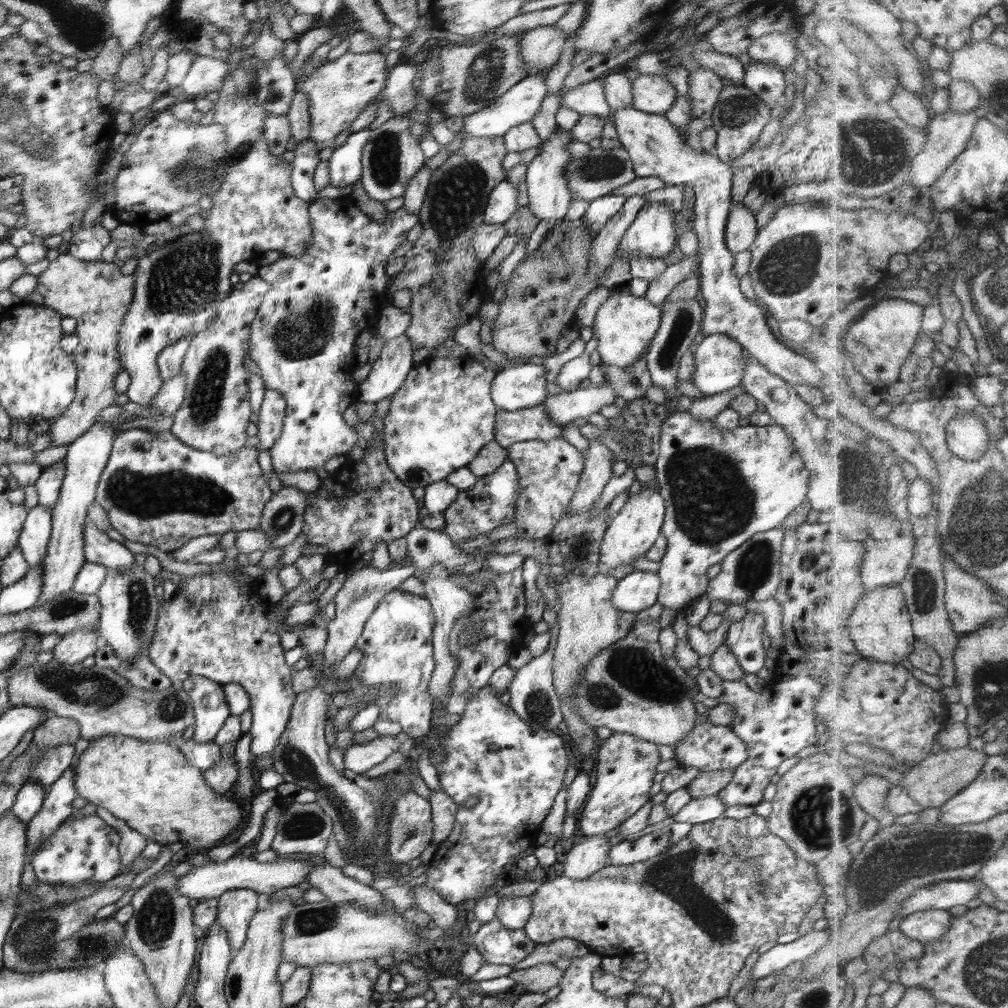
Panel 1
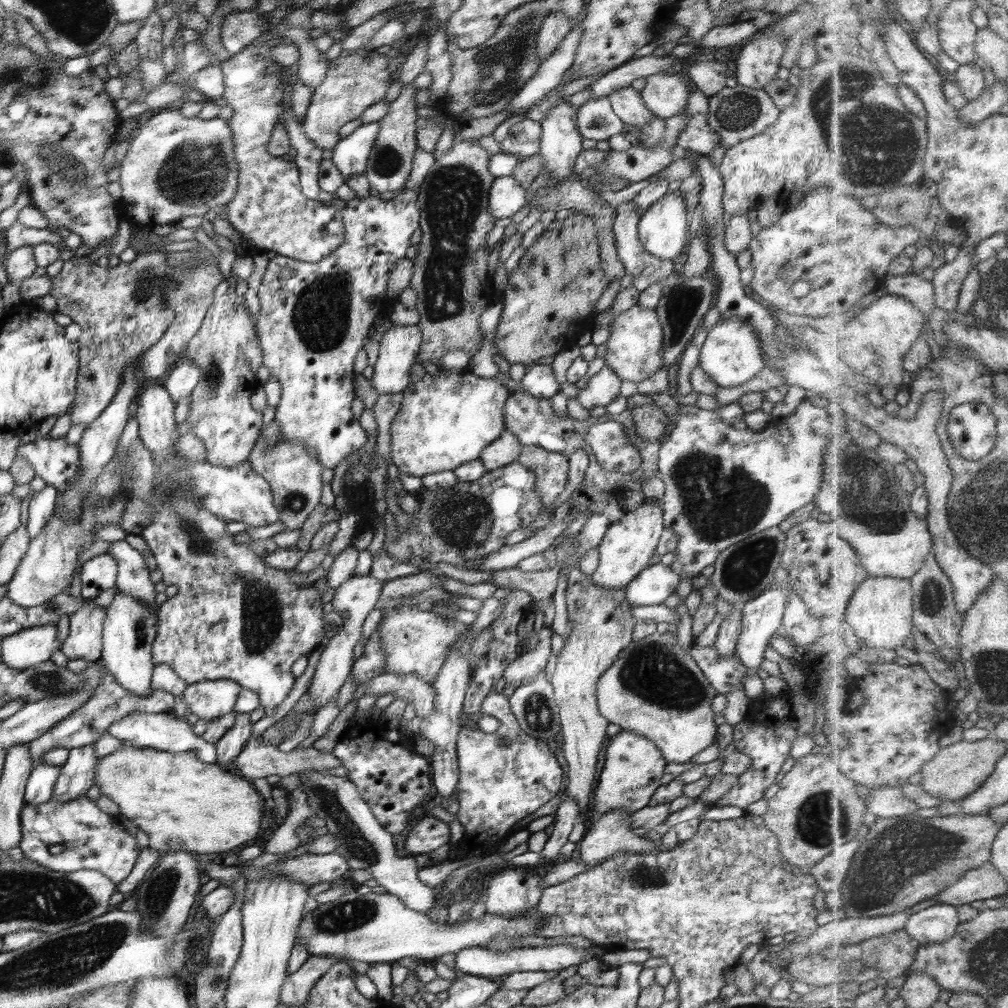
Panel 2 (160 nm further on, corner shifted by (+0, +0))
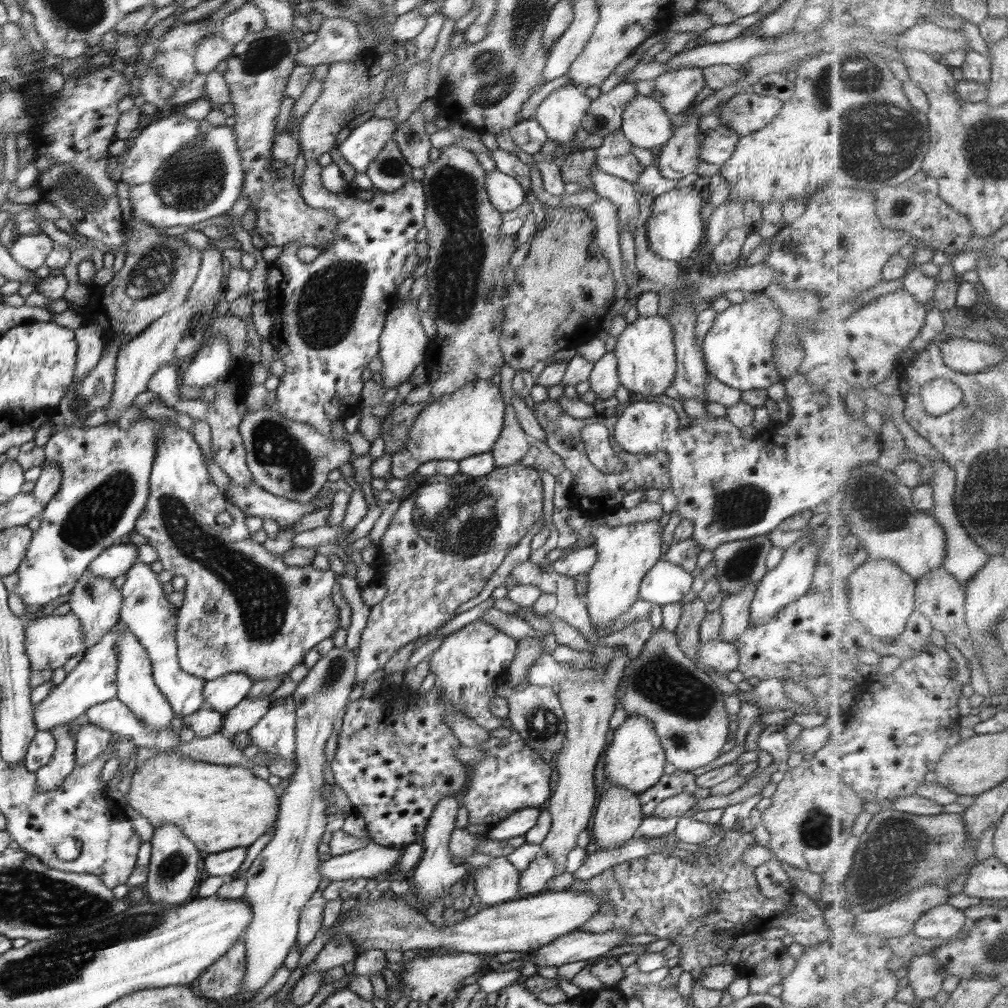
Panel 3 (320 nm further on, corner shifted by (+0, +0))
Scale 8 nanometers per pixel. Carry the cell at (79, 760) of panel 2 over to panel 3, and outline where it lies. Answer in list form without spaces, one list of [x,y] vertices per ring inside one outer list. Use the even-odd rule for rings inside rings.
[[[84,723],[75,738],[75,755],[78,766],[92,762],[110,746],[113,734],[99,726]]]

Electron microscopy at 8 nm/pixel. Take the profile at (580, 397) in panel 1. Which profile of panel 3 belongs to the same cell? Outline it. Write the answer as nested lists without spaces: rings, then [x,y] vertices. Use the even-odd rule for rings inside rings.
[[[614,351],[607,352],[602,358],[595,361],[590,378],[592,392],[599,398],[615,396],[615,390],[620,386],[617,373],[617,358]]]

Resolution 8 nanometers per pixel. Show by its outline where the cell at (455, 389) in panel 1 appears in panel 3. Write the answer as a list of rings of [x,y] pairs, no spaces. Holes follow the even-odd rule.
[[[475,380],[452,394],[438,396],[436,400],[426,404],[420,411],[411,426],[408,440],[405,440],[405,447],[392,456],[391,472],[393,478],[404,479],[407,475],[414,475],[418,468],[426,462],[434,462],[434,460],[460,462],[460,460],[470,456],[492,451],[504,426],[504,408],[506,408],[506,404],[502,399],[499,385],[494,385],[488,380]]]

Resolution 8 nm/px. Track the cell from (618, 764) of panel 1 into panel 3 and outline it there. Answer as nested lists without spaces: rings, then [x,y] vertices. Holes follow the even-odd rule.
[[[627,716],[623,724],[614,729],[612,742],[605,751],[605,780],[635,792],[636,796],[656,784],[664,774],[664,764],[667,762],[664,748],[652,721],[645,716]]]

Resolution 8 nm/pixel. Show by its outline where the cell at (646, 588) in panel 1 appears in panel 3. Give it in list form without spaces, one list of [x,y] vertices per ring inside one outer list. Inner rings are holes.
[[[660,559],[642,579],[638,598],[652,605],[681,603],[691,592],[693,577],[680,565]]]

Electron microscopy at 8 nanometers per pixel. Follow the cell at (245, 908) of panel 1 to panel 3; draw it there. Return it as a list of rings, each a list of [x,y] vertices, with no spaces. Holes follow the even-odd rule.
[[[238,941],[230,951],[220,956],[220,959],[198,978],[198,993],[204,998],[218,1000],[224,1004],[226,1000],[236,997],[246,973],[245,942]]]

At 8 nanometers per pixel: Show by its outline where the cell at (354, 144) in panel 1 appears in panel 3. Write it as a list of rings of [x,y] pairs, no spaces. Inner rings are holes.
[[[372,117],[351,130],[351,134],[335,149],[334,154],[344,157],[356,172],[365,173],[368,165],[383,151],[389,140],[393,140],[396,124],[393,120]]]

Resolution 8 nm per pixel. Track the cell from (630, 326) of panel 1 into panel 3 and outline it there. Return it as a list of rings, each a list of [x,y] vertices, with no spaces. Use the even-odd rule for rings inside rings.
[[[660,315],[638,316],[619,335],[613,351],[616,353],[620,384],[632,394],[664,395],[674,384],[677,367],[671,324]]]

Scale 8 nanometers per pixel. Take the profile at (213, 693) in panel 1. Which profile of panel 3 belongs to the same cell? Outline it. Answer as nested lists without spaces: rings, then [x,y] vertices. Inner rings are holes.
[[[231,672],[206,681],[203,688],[204,708],[224,714],[249,696],[252,685],[253,680],[243,672]]]

